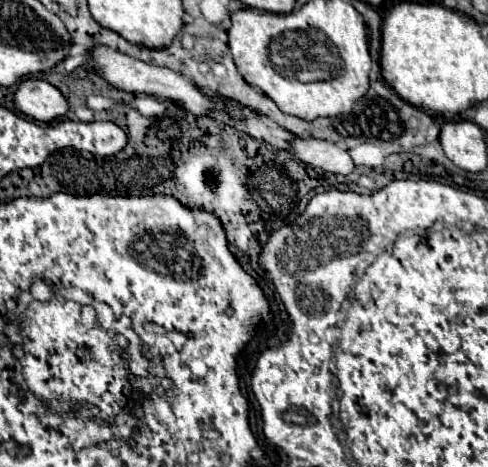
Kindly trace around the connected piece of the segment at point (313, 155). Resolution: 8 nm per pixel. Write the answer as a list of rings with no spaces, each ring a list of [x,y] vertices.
[[[295,135],[289,143],[291,143],[289,153],[307,165],[321,167],[329,173],[341,173],[341,175],[347,175],[353,171],[351,157],[337,143],[315,139],[315,137],[303,139],[299,135]]]

